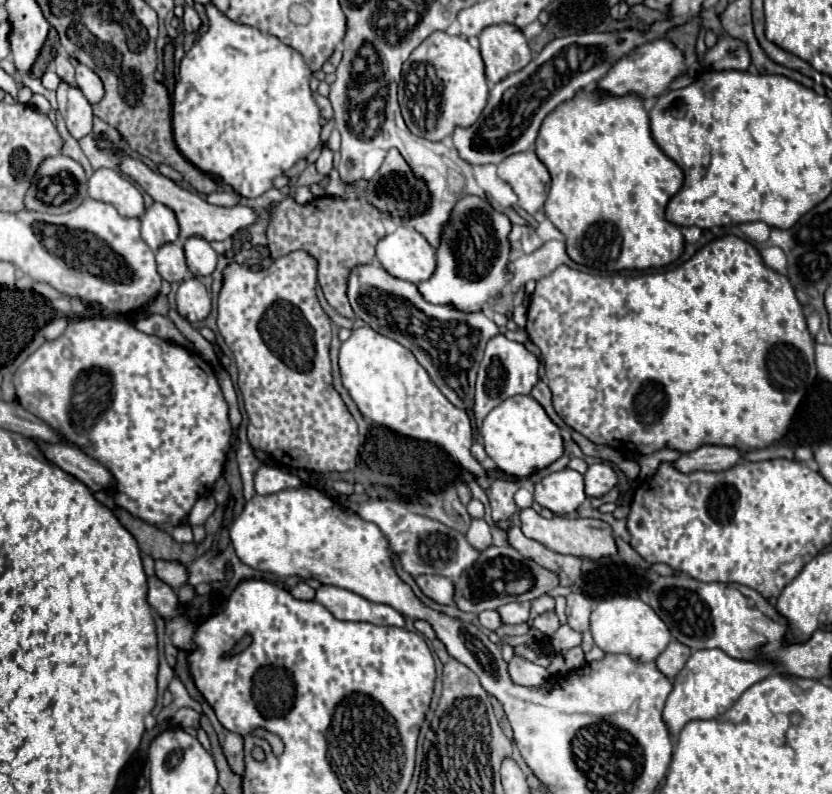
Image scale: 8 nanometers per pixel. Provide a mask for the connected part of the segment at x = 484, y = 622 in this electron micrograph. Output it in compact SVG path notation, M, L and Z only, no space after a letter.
M482 611L482 615L478 615L478 619L480 619L480 625L490 631L496 631L496 627L502 625L500 615L496 611Z

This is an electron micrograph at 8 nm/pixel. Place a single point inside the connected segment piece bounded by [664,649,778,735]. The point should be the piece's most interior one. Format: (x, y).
(710, 683)

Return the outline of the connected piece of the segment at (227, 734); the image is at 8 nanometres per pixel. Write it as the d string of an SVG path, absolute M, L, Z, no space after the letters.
M202 703L202 709L204 709L204 713L210 717L214 729L216 729L216 733L218 733L220 747L222 747L226 759L228 759L230 769L232 769L236 775L242 777L242 773L244 773L244 739L242 739L242 735L232 733L232 731L226 731L226 729L220 725L220 721L216 719L216 715L214 715L214 711L212 711L212 707L210 707L208 703Z

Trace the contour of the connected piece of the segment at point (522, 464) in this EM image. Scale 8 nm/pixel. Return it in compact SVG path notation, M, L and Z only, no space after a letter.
M514 395L494 407L482 421L480 435L486 455L496 463L498 469L514 477L528 477L534 473L534 469L546 469L564 453L560 429L552 423L542 405L530 395Z

